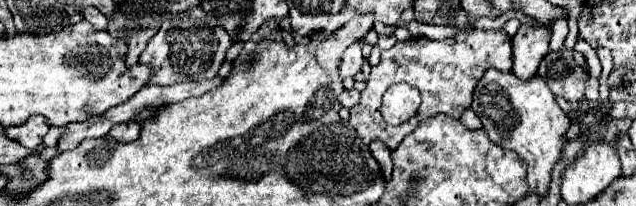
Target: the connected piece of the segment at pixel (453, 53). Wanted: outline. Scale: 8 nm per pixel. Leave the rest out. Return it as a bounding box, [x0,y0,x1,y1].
[350,29,512,149]

